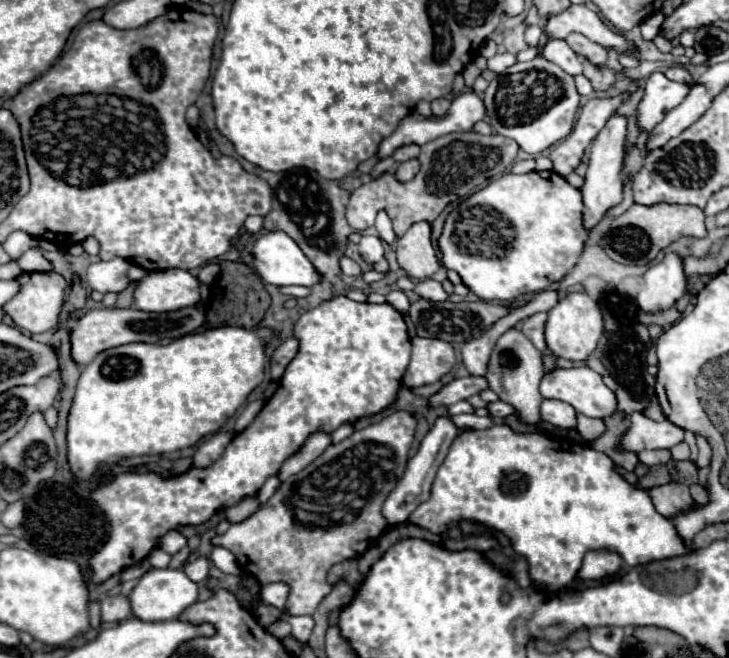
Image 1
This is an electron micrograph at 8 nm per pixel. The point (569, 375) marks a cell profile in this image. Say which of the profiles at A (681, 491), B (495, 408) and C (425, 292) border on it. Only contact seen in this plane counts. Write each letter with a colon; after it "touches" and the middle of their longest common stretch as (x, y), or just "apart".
A: apart
B: apart
C: apart

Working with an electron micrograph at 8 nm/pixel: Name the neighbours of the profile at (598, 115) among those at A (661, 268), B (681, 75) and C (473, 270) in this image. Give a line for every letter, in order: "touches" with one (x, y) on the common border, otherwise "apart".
A: apart
B: apart
C: touches (559, 174)

